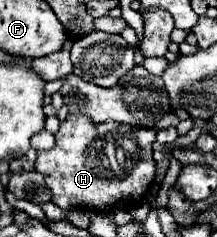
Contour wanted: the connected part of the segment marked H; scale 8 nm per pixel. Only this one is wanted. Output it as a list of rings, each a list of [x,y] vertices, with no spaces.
[[[69,113],[67,119],[61,123],[57,135],[55,135],[55,141],[57,141],[55,147],[49,149],[49,151],[37,151],[35,171],[39,171],[39,173],[45,177],[45,185],[47,185],[49,191],[51,191],[51,201],[53,201],[55,205],[59,205],[61,209],[85,207],[85,209],[99,211],[99,209],[113,207],[113,205],[119,203],[119,201],[129,201],[131,195],[133,195],[133,201],[141,201],[141,199],[145,199],[145,197],[149,195],[149,185],[151,185],[151,181],[153,181],[153,177],[155,177],[155,163],[153,163],[153,143],[155,143],[155,137],[157,137],[157,129],[135,129],[135,127],[127,127],[127,125],[123,125],[123,123],[117,123],[117,157],[115,157],[115,161],[113,161],[113,159],[109,159],[109,157],[105,155],[105,151],[107,151],[107,149],[105,149],[105,143],[107,143],[107,141],[103,141],[103,139],[107,139],[107,137],[99,137],[99,133],[97,133],[97,125],[95,125],[91,119],[87,119],[87,115],[75,115],[75,113]]]

